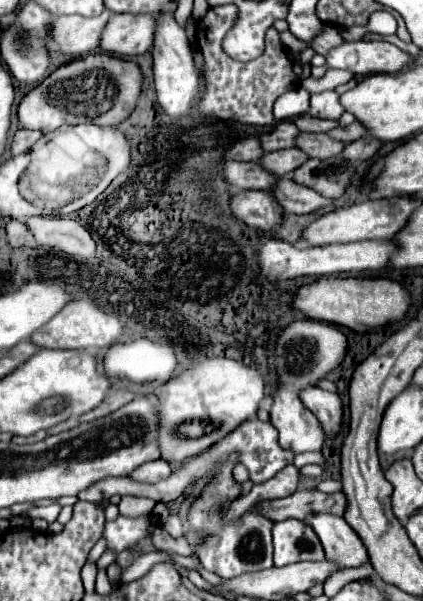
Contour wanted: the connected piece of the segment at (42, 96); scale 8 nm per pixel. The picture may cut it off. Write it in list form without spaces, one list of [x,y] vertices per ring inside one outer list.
[[[88,54],[54,70],[46,80],[32,88],[18,104],[18,122],[22,128],[52,132],[66,124],[116,126],[136,106],[142,86],[138,64],[126,62],[112,54]]]

